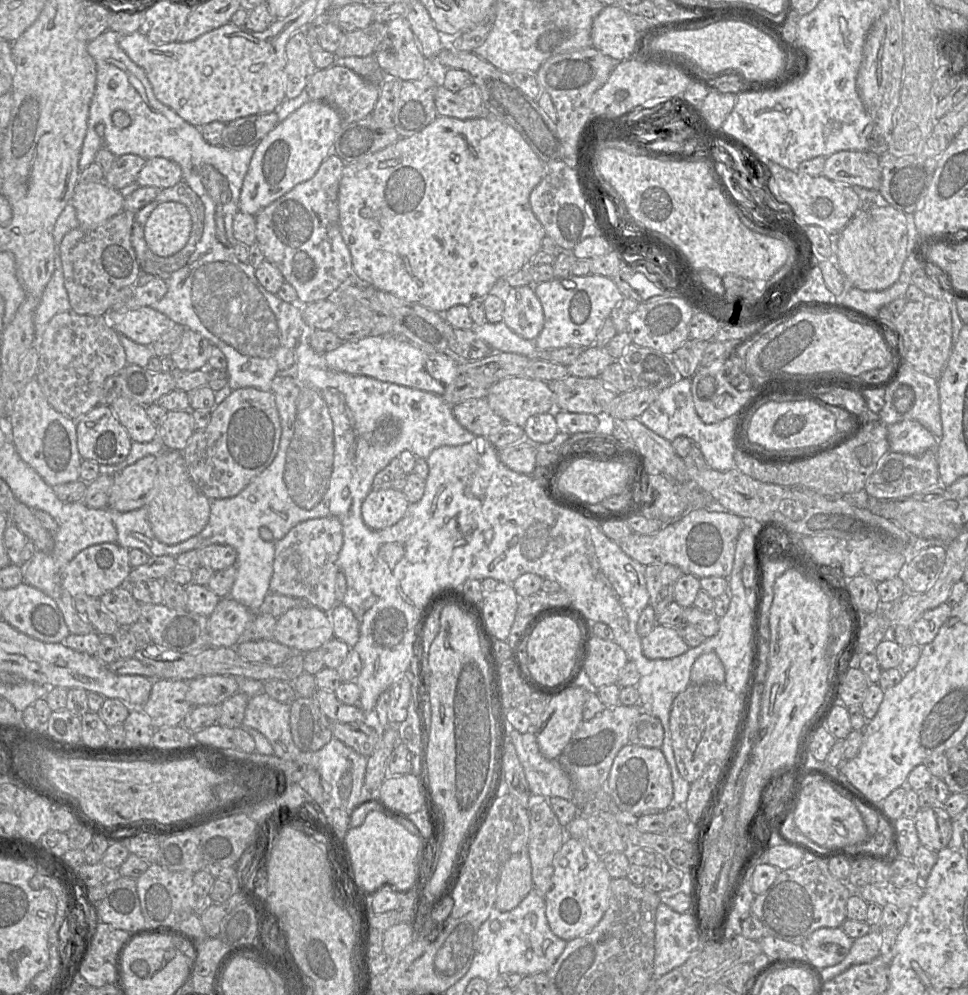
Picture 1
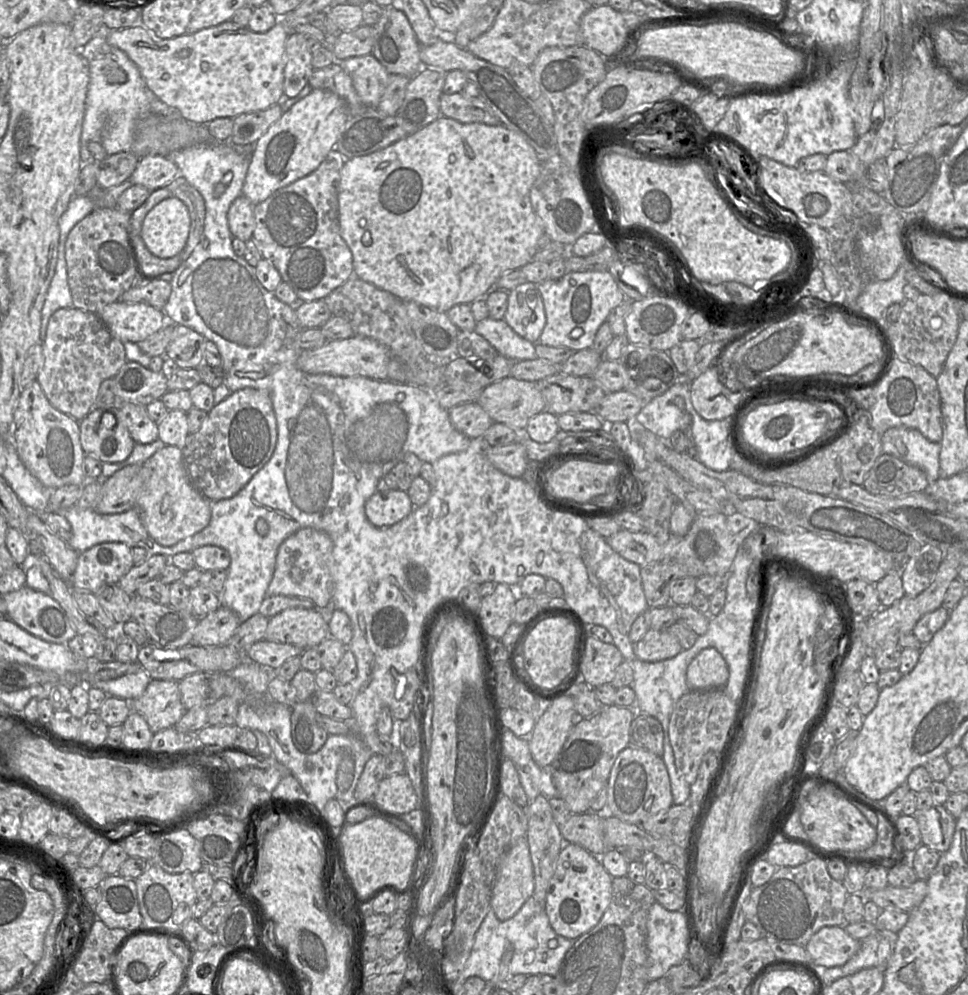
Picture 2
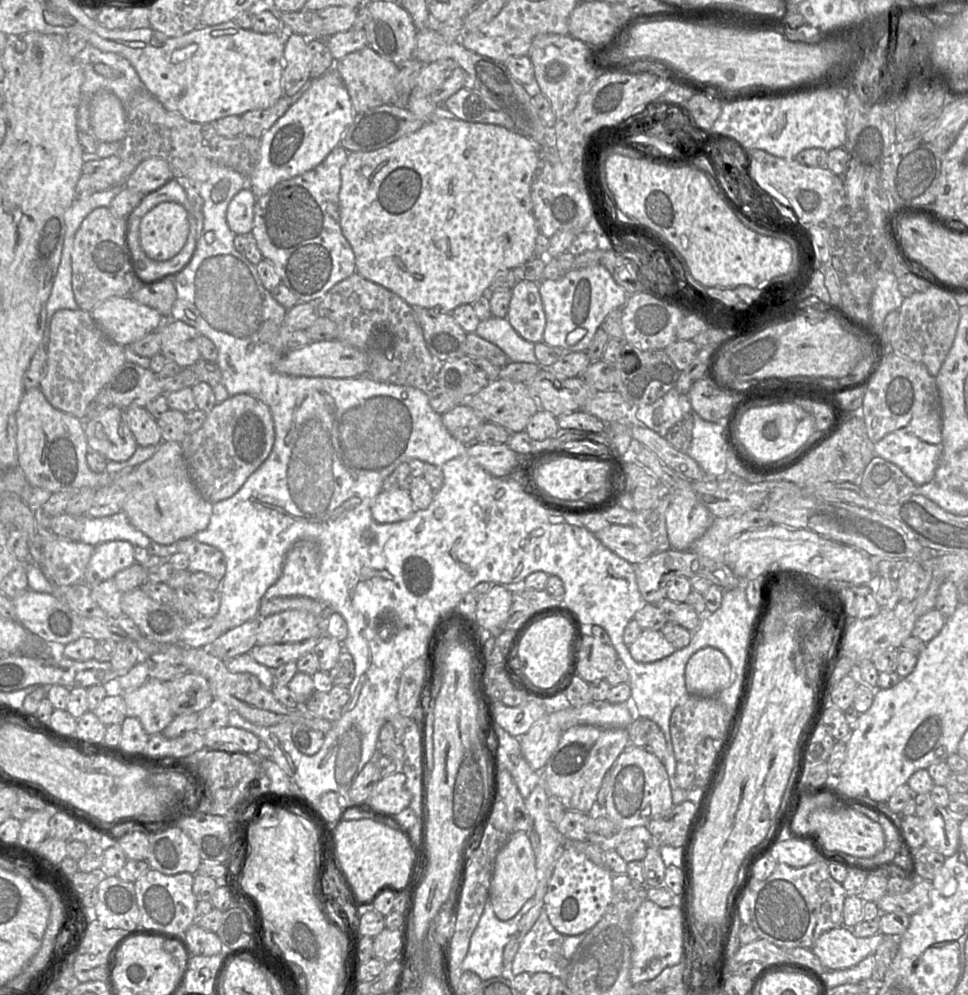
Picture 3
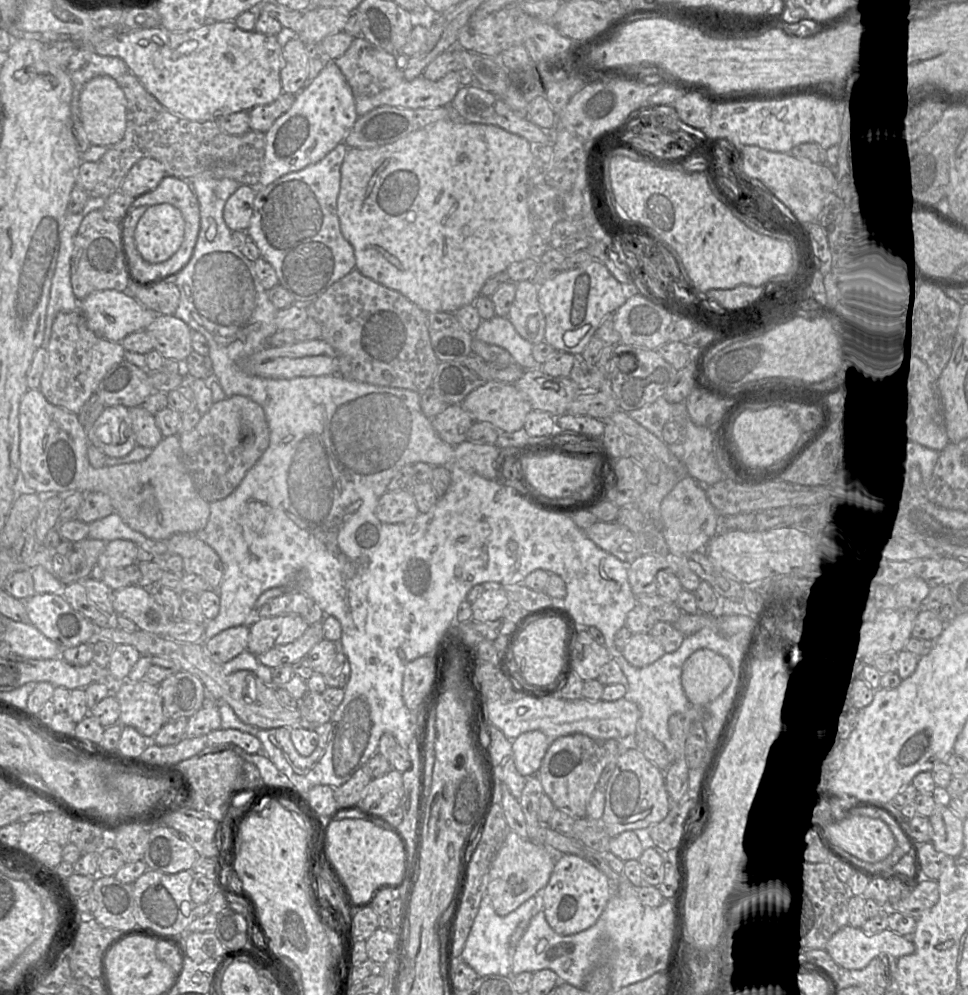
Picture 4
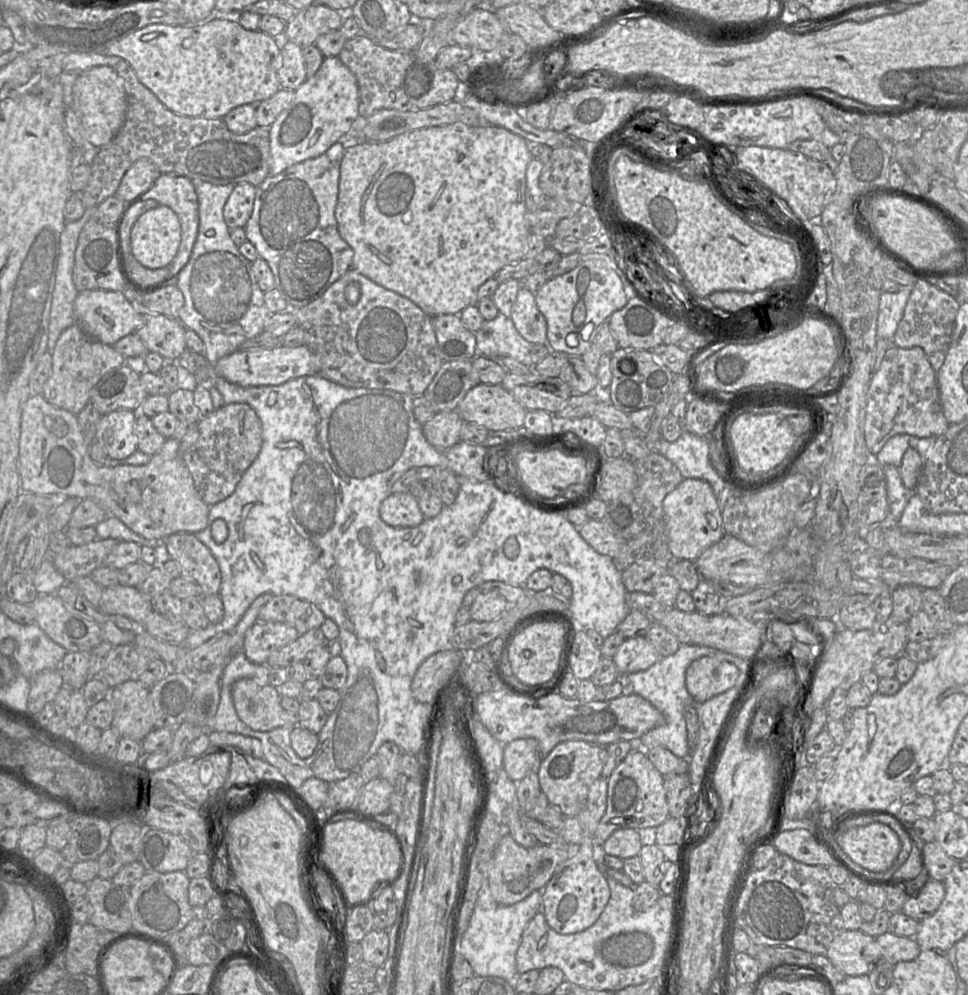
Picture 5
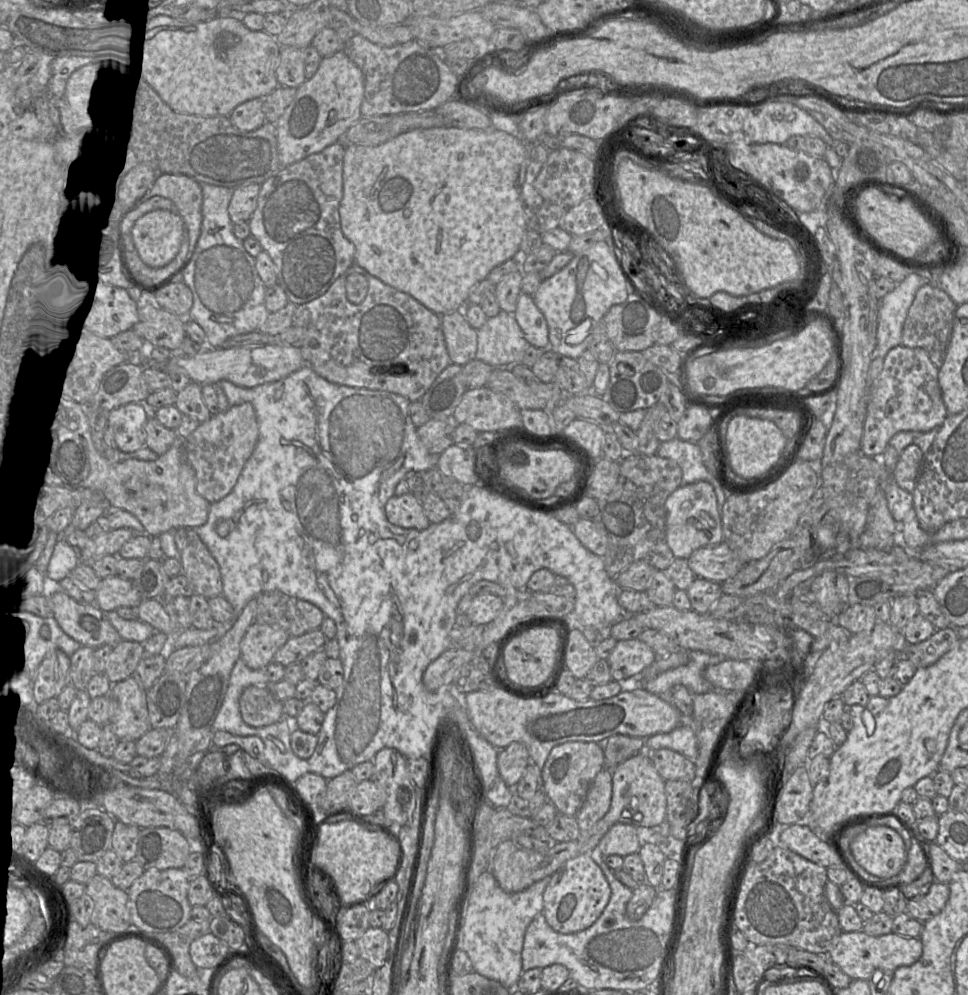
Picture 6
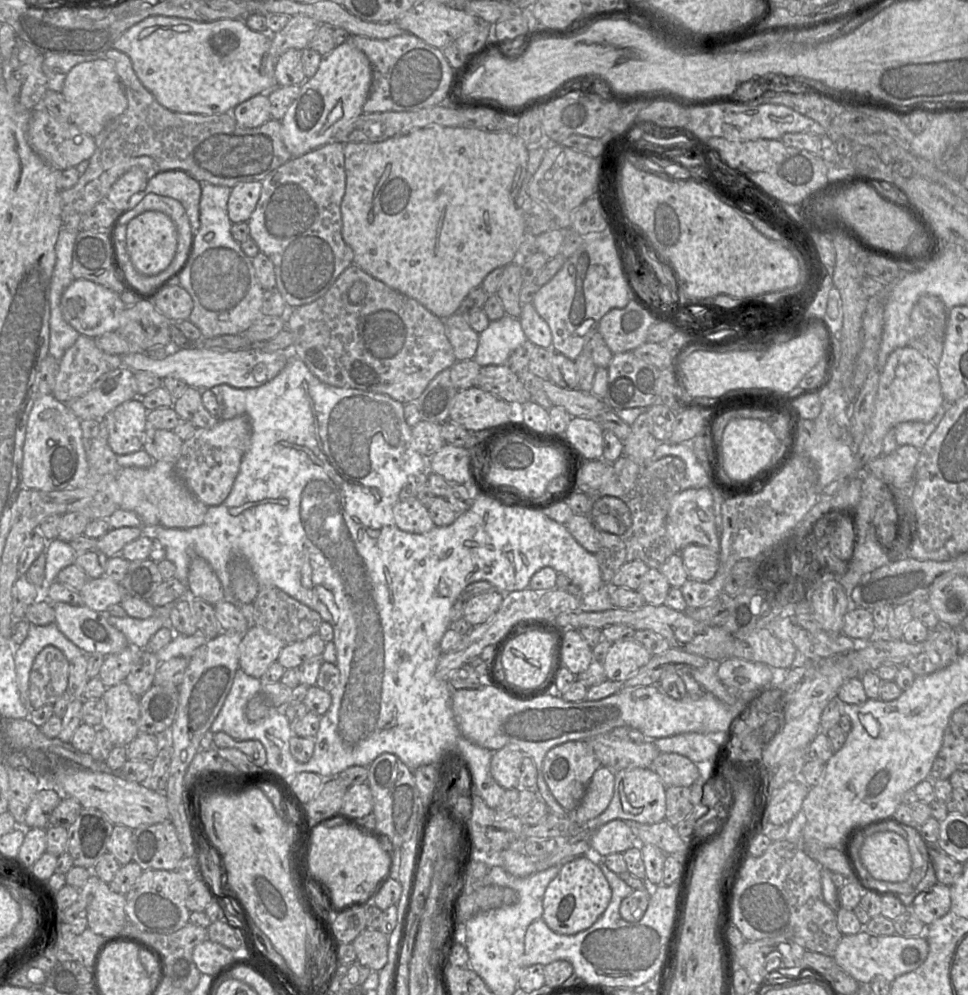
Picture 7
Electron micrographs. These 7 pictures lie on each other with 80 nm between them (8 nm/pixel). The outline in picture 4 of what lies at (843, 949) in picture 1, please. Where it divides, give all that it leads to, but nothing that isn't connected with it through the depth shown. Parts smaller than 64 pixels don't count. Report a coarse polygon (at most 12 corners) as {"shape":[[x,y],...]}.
{"shape":[[847,925],[822,954],[844,970],[861,970],[881,954],[914,951],[910,937],[889,929],[867,935]]}

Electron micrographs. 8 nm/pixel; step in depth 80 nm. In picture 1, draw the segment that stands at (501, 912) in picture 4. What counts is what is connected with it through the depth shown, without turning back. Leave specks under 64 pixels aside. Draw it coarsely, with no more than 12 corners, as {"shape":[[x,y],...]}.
{"shape":[[527,846],[500,872],[495,908],[513,910],[533,888]]}

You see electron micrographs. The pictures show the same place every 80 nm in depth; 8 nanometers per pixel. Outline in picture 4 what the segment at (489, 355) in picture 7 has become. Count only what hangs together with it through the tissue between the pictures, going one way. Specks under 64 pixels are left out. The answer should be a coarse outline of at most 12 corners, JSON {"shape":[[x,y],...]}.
{"shape":[[507,317],[482,320],[473,336],[502,347],[525,370],[534,344]]}

